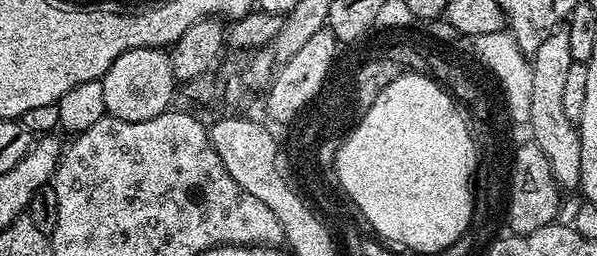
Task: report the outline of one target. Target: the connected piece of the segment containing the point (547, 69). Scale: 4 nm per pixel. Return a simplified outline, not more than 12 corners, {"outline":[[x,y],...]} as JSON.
{"outline":[[566,29],[534,54],[533,144],[563,191],[580,179],[578,126],[564,115]]}

